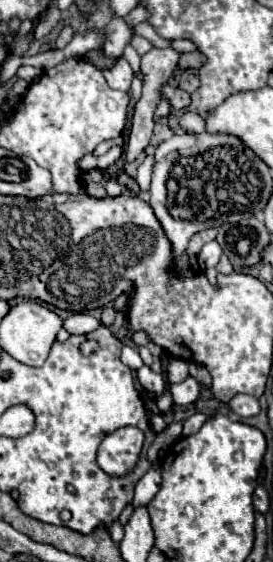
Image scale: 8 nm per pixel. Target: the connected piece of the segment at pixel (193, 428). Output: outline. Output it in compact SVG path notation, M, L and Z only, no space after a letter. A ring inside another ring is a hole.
M195 413L195 415L191 415L191 417L185 421L185 425L183 425L183 435L187 437L187 435L197 433L197 431L201 429L201 425L205 423L205 419L207 419L205 413Z

